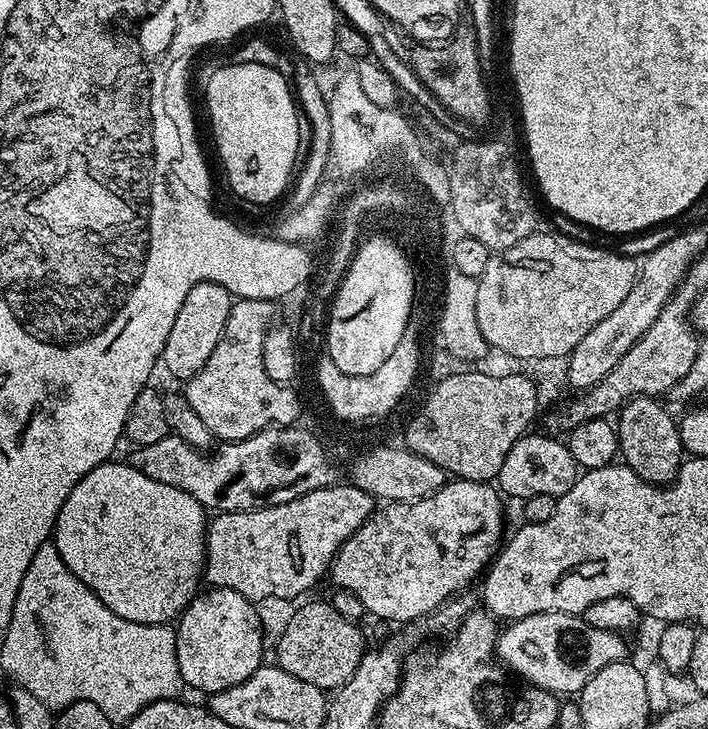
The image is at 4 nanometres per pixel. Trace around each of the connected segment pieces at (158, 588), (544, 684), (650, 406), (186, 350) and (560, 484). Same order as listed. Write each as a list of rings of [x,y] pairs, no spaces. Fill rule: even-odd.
[[[131,462],[98,465],[72,487],[56,519],[54,543],[62,562],[114,614],[135,624],[164,626],[175,621],[197,595],[204,571],[206,510],[186,490],[146,478]]]
[[[561,612],[530,614],[521,620],[511,621],[508,628],[496,637],[496,655],[509,673],[521,676],[531,687],[553,694],[572,692],[579,694],[602,666],[619,660],[628,660],[628,644],[623,635],[610,630],[588,627],[583,615],[571,616]]]
[[[635,396],[620,407],[615,417],[616,437],[620,440],[619,459],[647,484],[666,485],[676,479],[686,453],[677,417],[671,416],[655,396]]]
[[[202,282],[186,294],[186,302],[182,302],[182,310],[178,310],[178,318],[174,318],[174,326],[170,326],[170,338],[164,343],[162,368],[165,368],[174,379],[187,382],[206,366],[210,354],[214,354],[214,346],[218,346],[218,338],[222,338],[222,330],[226,326],[226,318],[230,318],[233,295],[220,284]]]
[[[526,434],[518,442],[514,442],[510,454],[506,454],[502,462],[502,470],[498,470],[495,483],[505,497],[517,496],[517,501],[520,502],[534,498],[534,494],[550,494],[558,498],[566,494],[576,481],[578,465],[574,454],[570,454],[567,443],[555,435],[532,435]]]

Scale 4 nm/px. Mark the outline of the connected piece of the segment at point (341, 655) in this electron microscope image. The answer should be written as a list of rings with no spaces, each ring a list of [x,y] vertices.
[[[327,599],[304,604],[284,624],[276,644],[275,663],[286,674],[325,690],[339,690],[358,670],[366,651],[364,632],[355,620],[342,618]]]

